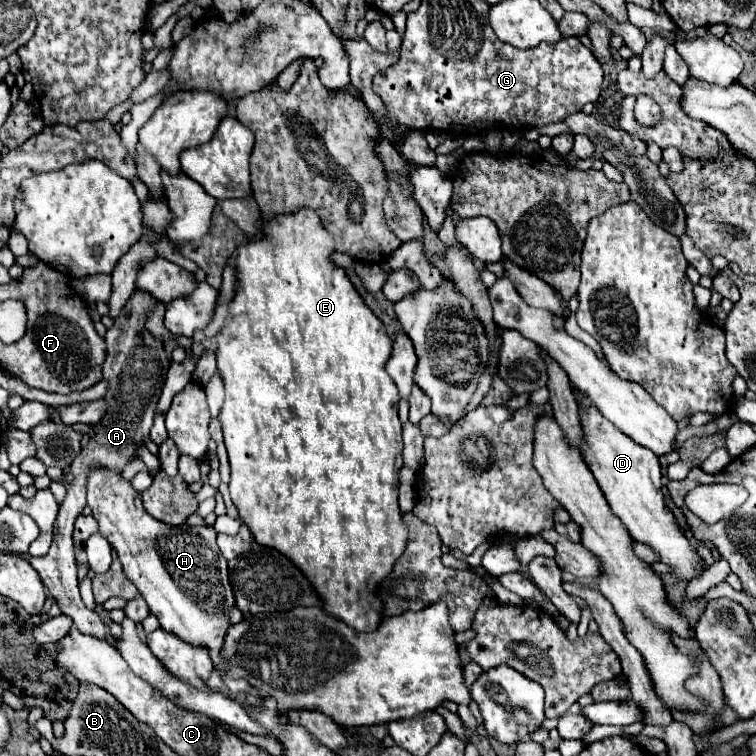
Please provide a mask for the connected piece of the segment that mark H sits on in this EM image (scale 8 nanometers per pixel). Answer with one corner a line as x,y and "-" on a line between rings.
97,468
89,474
87,482
87,506
91,508
95,520
99,522
99,532
109,540
109,544
117,550
117,556
123,564
127,578
137,586
143,598
149,604
151,614
159,618
159,626
167,632
177,634
181,640
191,642
195,646
209,646
211,658
215,664
221,662
219,648
223,646
223,636
229,628
229,608
235,606
233,590
227,574
227,560
221,556
217,548
217,532
209,526
165,526
163,522
149,516
141,504
139,494
131,488
129,482
121,478
121,474

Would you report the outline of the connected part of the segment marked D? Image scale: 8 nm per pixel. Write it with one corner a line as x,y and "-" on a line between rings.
597,408
581,412
581,424
585,432
585,462
591,464
589,468
597,484
601,486
613,514
623,522
631,538
649,546
659,556
659,562
669,566
671,574
677,580
689,582
693,578
699,578
707,566
689,538
677,526
673,512
663,500
659,456
653,454
649,448
633,442
627,434
623,434
607,418
603,418

